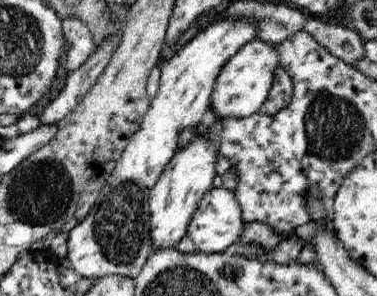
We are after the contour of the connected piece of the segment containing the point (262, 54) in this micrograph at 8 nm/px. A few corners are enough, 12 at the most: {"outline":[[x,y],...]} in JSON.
{"outline":[[276,44],[243,45],[219,71],[211,109],[248,117],[268,99]]}

